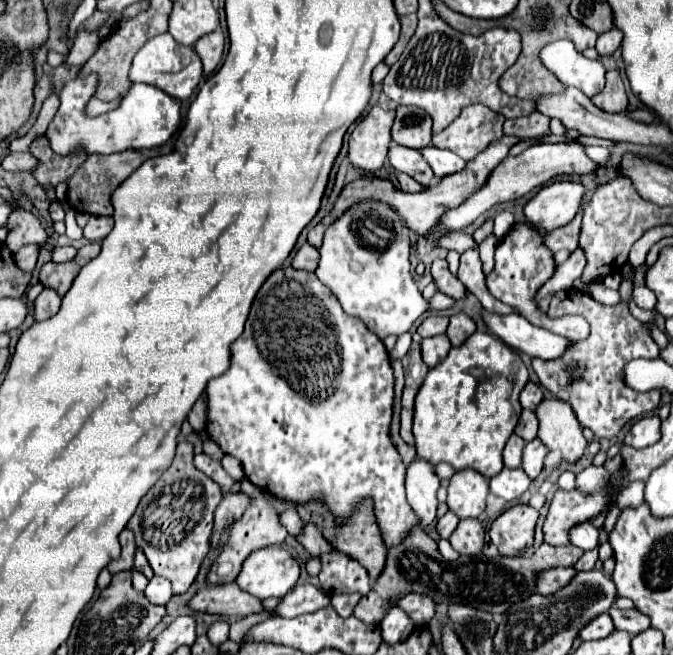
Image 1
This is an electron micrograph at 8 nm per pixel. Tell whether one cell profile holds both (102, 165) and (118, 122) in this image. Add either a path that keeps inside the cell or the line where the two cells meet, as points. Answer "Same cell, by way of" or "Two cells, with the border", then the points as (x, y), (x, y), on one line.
Two cells, with the border (88, 154), (99, 153), (107, 155), (114, 154), (117, 152), (124, 152), (128, 149), (158, 149)

